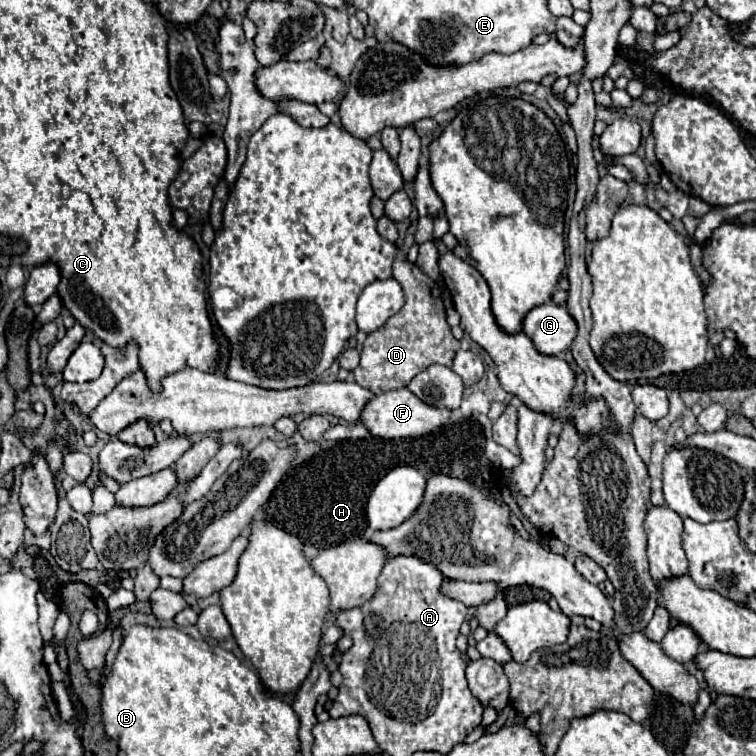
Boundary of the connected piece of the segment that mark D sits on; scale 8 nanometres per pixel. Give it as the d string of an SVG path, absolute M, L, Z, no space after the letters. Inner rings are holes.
M416 223L410 225L404 245L392 265L392 277L402 285L406 303L404 307L374 335L368 335L364 341L364 349L360 355L360 365L354 369L354 377L360 385L370 389L372 393L384 393L392 389L408 387L408 383L430 365L452 367L454 355L460 351L460 341L454 339L450 325L446 323L446 313L442 305L442 289L432 281L426 273L422 273L414 263L406 259L408 249L414 245L412 235L416 231Z

